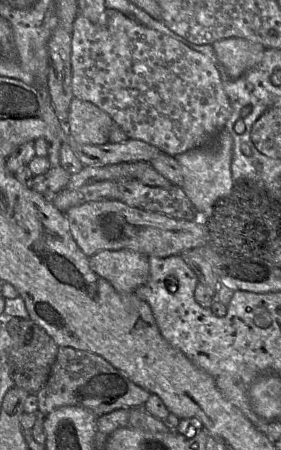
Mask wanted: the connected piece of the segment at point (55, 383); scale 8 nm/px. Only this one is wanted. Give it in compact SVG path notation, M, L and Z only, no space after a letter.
M59 347L45 385L37 392L38 411L47 416L64 406L77 406L102 416L118 409L143 406L152 393L133 383L101 356L71 347Z

